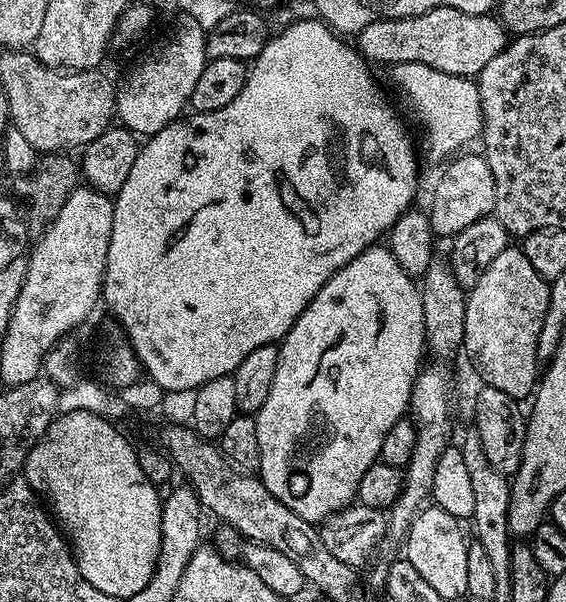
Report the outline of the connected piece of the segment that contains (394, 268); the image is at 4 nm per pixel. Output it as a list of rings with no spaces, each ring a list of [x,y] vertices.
[[[374,245],[369,247],[359,257],[355,257],[343,269],[339,269],[319,289],[317,296],[303,309],[303,313],[295,321],[295,325],[285,334],[279,343],[279,365],[275,369],[275,381],[271,381],[271,393],[267,393],[267,401],[263,401],[263,409],[259,409],[255,416],[257,420],[257,432],[259,433],[259,457],[261,458],[261,469],[259,478],[265,484],[265,488],[291,513],[299,513],[308,523],[317,525],[328,515],[334,515],[344,507],[350,506],[357,499],[359,481],[363,479],[363,473],[372,463],[381,458],[381,446],[383,437],[387,437],[391,425],[395,421],[406,418],[409,410],[409,398],[414,381],[417,380],[417,372],[423,366],[421,354],[426,354],[425,346],[425,322],[423,321],[423,301],[418,284],[414,276],[399,269],[399,261],[389,251],[388,246]]]

